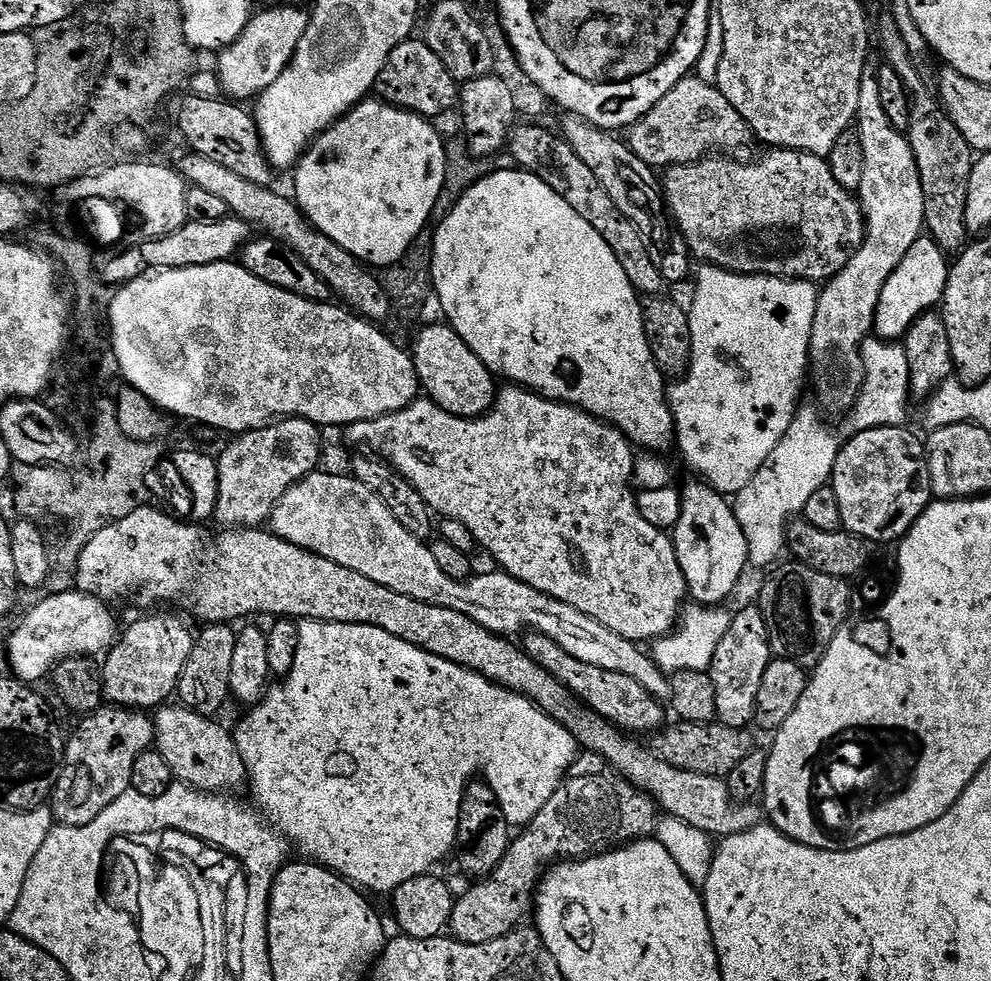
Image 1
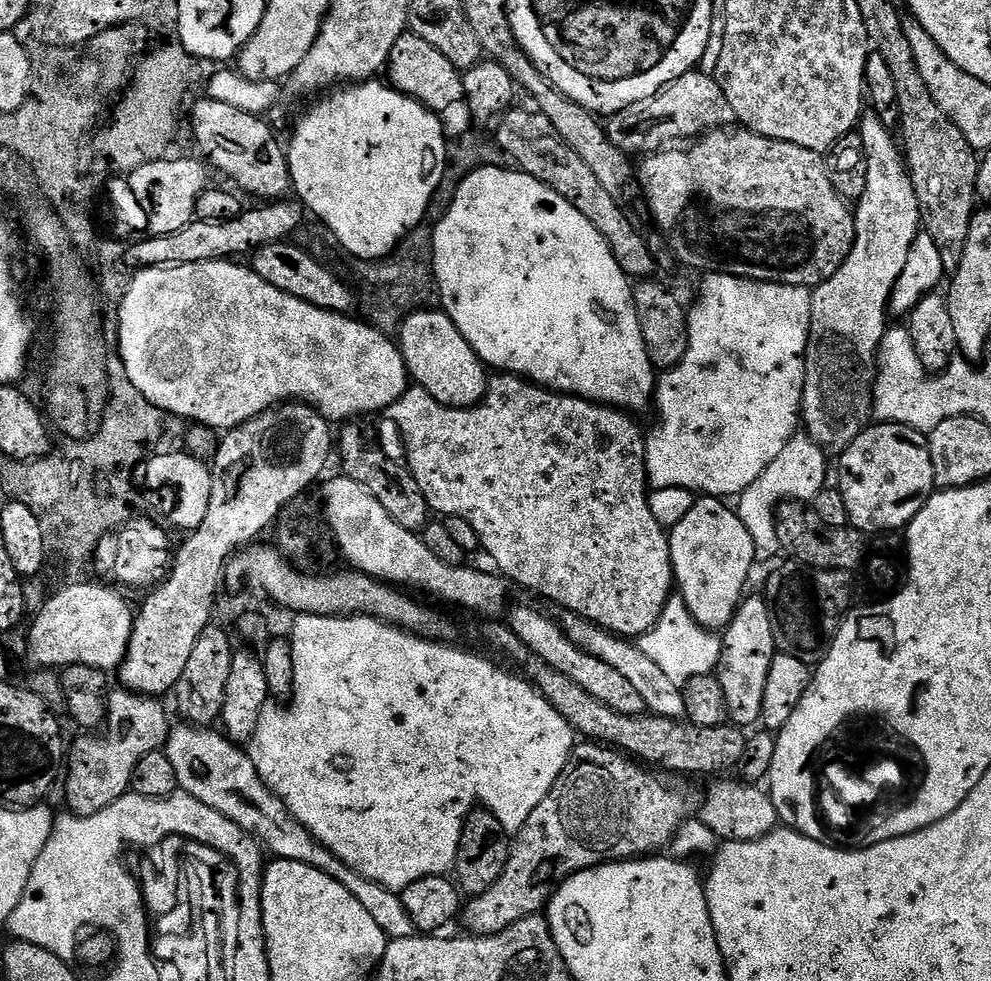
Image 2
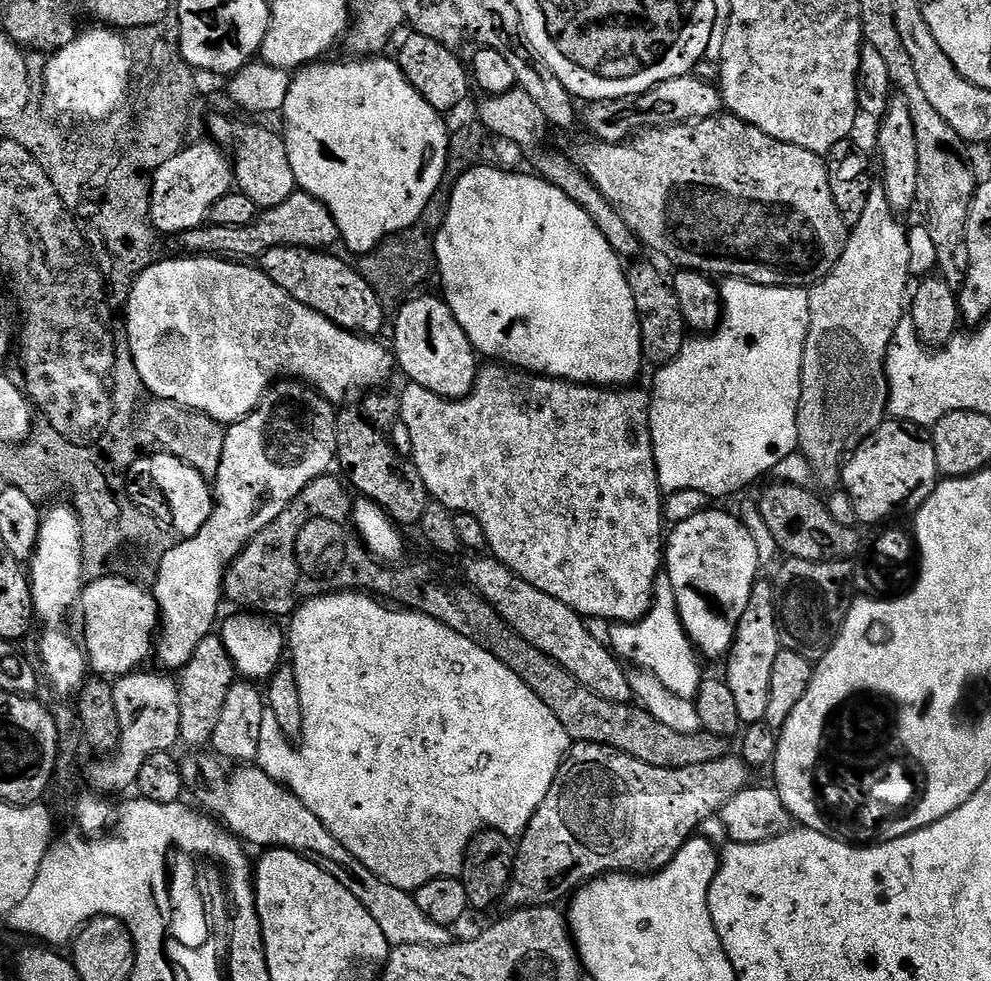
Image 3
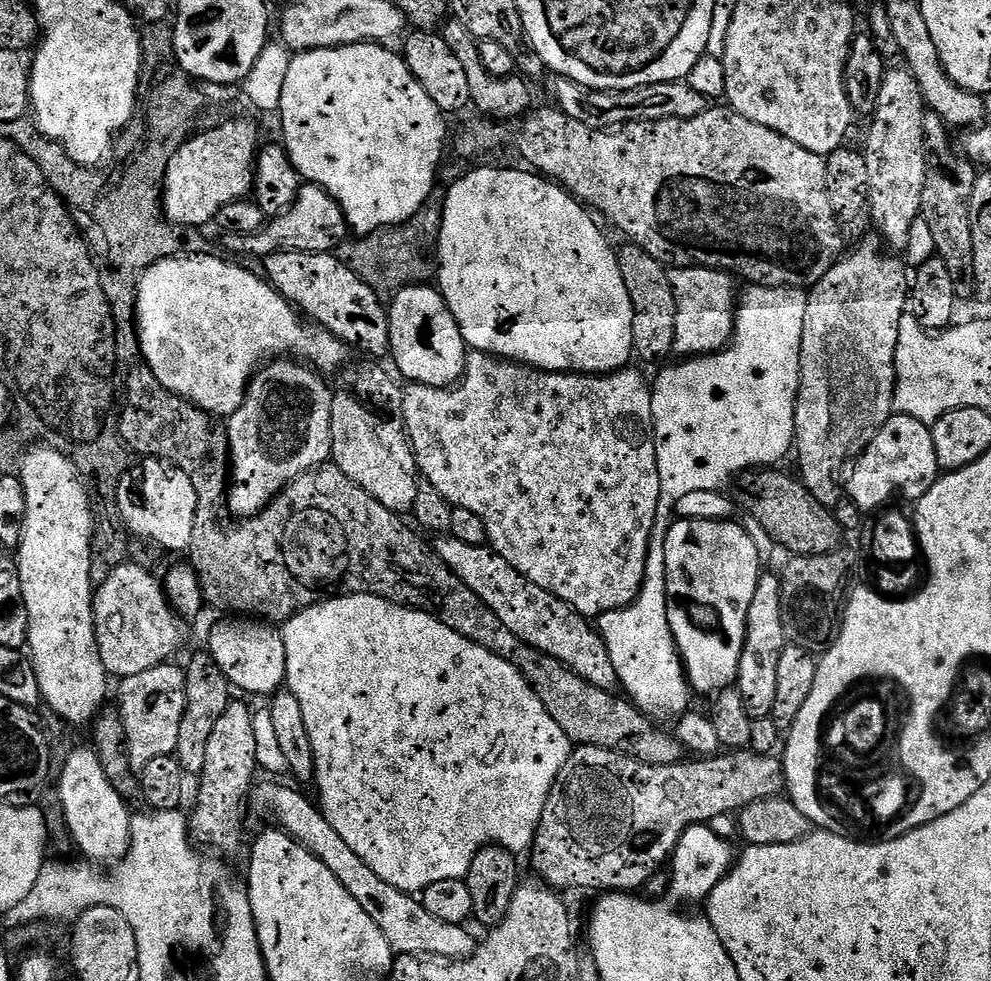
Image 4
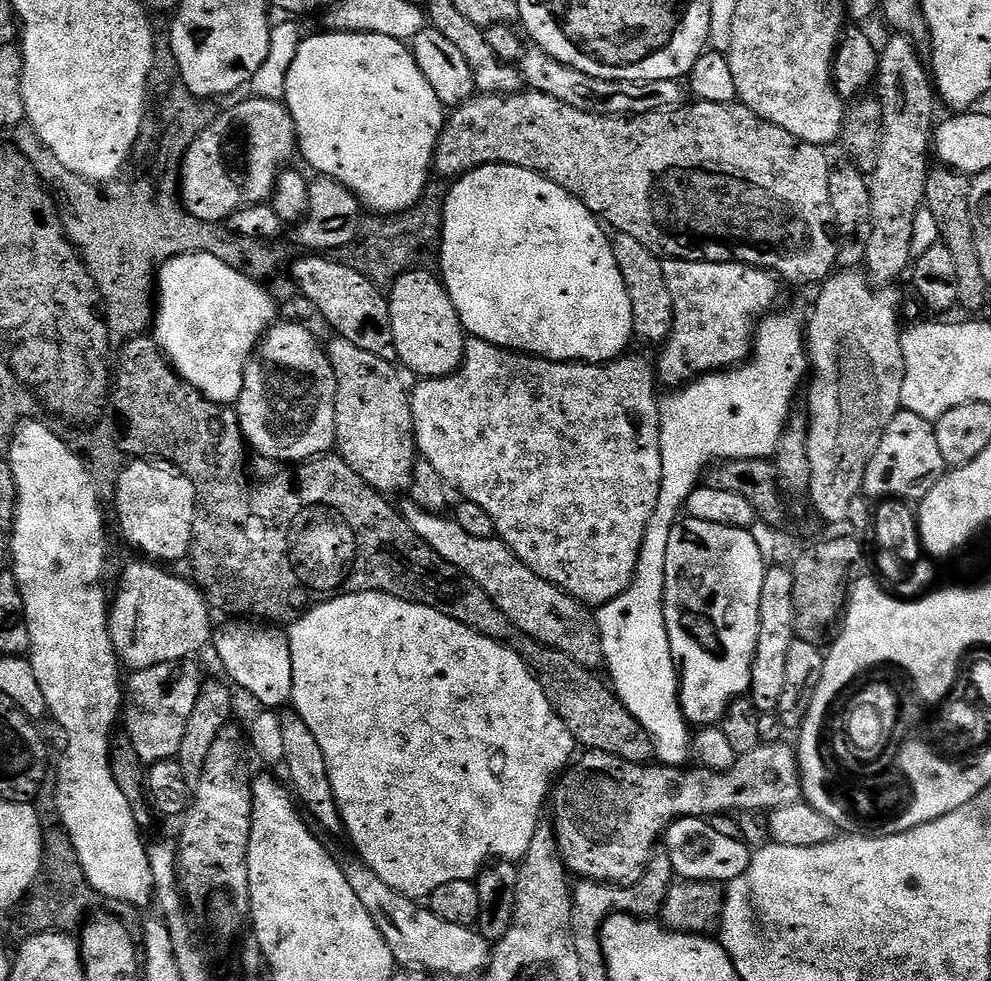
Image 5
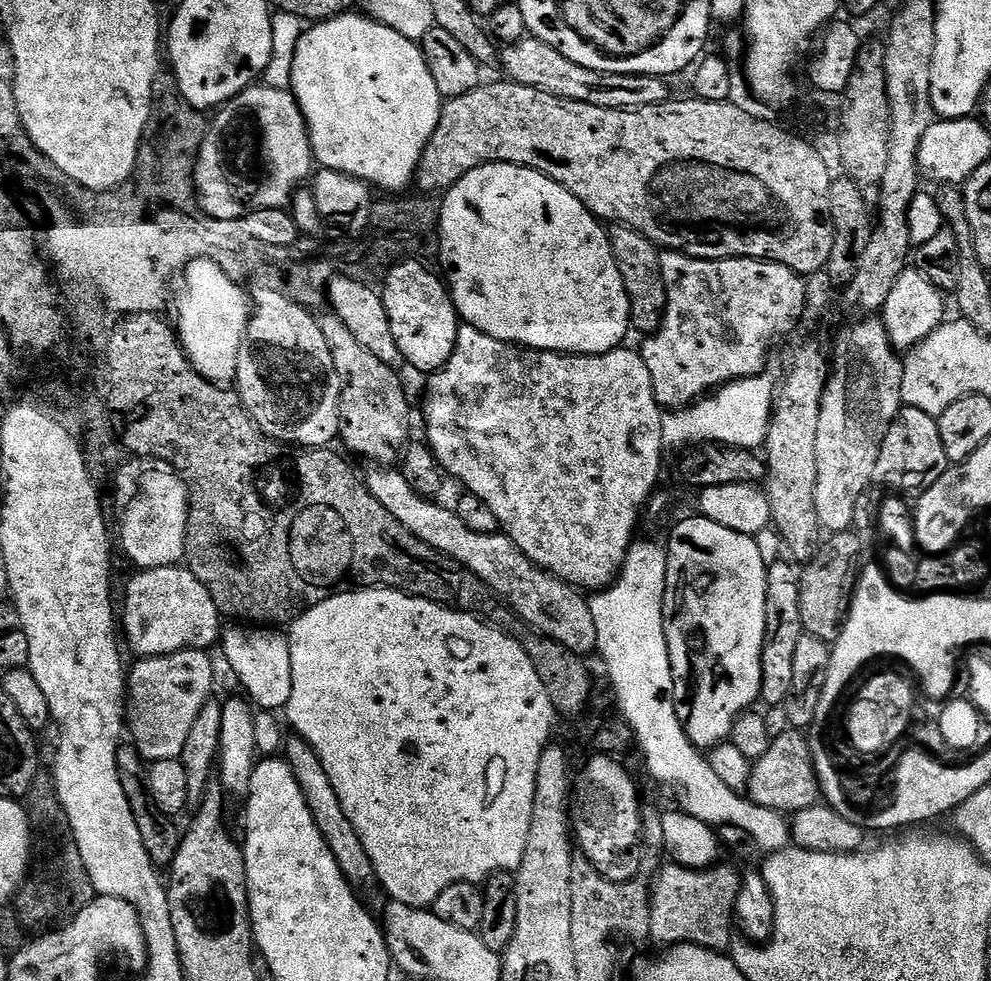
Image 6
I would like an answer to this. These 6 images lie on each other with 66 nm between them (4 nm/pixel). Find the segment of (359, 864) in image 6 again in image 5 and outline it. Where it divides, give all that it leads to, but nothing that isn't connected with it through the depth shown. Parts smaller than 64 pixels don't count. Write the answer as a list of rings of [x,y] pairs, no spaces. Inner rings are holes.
[[[295,710],[283,711],[280,720],[284,753],[281,763],[283,768],[286,768],[292,782],[290,786],[293,795],[314,822],[316,820],[330,834],[341,835],[344,823],[341,822],[337,800],[334,798],[333,788],[330,786],[330,778],[326,770],[326,760],[322,755],[322,748],[319,746],[317,738]]]

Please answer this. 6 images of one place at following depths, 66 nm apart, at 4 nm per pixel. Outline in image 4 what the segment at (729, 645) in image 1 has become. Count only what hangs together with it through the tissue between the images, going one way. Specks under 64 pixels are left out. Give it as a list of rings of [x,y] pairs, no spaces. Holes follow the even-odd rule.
[[[765,571],[754,590],[754,602],[750,604],[748,633],[744,639],[744,649],[738,662],[738,674],[734,685],[742,694],[748,712],[754,718],[772,715],[778,686],[778,660],[782,658],[785,643],[780,576]]]

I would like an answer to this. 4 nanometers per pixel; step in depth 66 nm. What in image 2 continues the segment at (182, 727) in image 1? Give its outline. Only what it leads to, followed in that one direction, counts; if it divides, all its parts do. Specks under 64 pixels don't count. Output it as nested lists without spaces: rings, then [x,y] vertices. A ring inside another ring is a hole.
[[[173,727],[169,731],[166,745],[170,763],[174,765],[174,774],[178,774],[179,791],[189,792],[194,798],[198,798],[198,802],[206,802],[206,806],[218,810],[218,814],[239,824],[249,836],[259,840],[269,853],[272,851],[273,857],[309,864],[330,874],[330,878],[342,882],[342,886],[346,886],[346,890],[350,890],[350,894],[354,894],[354,898],[358,898],[358,902],[366,906],[374,922],[382,926],[389,941],[413,935],[412,919],[410,914],[406,914],[403,899],[378,882],[358,874],[350,866],[346,866],[346,862],[339,860],[329,848],[319,844],[292,817],[292,811],[268,789],[256,768],[255,759],[243,747],[233,744],[223,731],[213,730],[211,727],[183,727]]]

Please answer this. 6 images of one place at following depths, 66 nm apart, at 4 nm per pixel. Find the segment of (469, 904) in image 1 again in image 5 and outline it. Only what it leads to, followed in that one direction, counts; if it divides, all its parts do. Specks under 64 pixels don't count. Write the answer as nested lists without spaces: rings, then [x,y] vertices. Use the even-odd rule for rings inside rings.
[[[785,741],[763,744],[741,753],[729,770],[717,772],[694,766],[694,769],[675,765],[636,764],[602,751],[585,751],[557,781],[553,791],[556,798],[556,841],[565,869],[580,880],[596,880],[600,884],[623,886],[644,877],[652,853],[667,833],[673,820],[683,816],[711,818],[736,811],[762,812],[799,803],[803,797],[799,755]]]

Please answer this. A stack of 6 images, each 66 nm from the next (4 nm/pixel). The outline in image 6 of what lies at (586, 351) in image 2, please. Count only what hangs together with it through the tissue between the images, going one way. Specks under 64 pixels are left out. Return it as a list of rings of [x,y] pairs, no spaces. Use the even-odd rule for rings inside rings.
[[[483,164],[481,168],[470,170],[470,174],[466,174],[453,188],[449,188],[440,204],[438,260],[444,263],[443,275],[452,293],[457,317],[463,323],[482,330],[482,334],[490,334],[490,338],[498,338],[507,344],[519,344],[521,348],[536,348],[539,352],[567,352],[570,356],[601,356],[621,347],[627,341],[624,339],[630,333],[632,323],[630,302],[626,286],[622,286],[622,274],[618,274],[618,266],[614,262],[605,225],[593,216],[589,208],[582,206],[582,202],[578,202],[578,198],[574,198],[570,190],[558,186],[558,182],[533,168],[523,168],[517,164]]]

